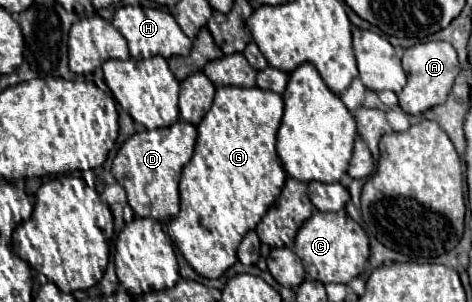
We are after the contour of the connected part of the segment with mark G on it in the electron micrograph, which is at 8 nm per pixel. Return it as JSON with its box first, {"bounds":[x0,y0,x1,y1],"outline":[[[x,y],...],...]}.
{"bounds":[168,86,286,278],"outline":[[[224,86],[216,90],[214,104],[198,124],[198,140],[192,160],[184,166],[180,178],[180,214],[168,222],[168,234],[178,246],[186,262],[204,278],[220,278],[234,266],[236,248],[244,234],[254,230],[266,210],[276,202],[286,182],[286,172],[276,154],[276,132],[284,114],[282,96],[262,88],[236,88]]]}

